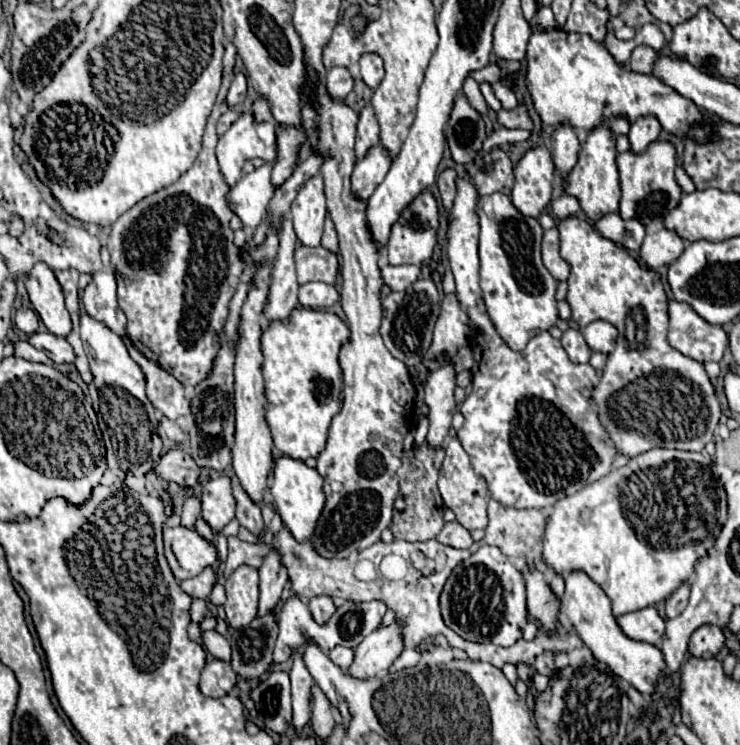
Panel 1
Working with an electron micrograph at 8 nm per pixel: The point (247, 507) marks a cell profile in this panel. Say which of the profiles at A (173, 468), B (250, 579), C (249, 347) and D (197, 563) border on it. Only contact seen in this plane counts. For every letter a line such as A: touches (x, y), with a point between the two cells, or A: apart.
A: apart
B: apart
C: touches (244, 490)
D: apart

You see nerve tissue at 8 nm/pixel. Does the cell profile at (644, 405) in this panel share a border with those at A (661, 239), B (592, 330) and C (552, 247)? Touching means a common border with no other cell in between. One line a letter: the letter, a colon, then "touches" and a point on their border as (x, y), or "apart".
A: touches (645, 264)
B: touches (610, 324)
C: touches (562, 256)

